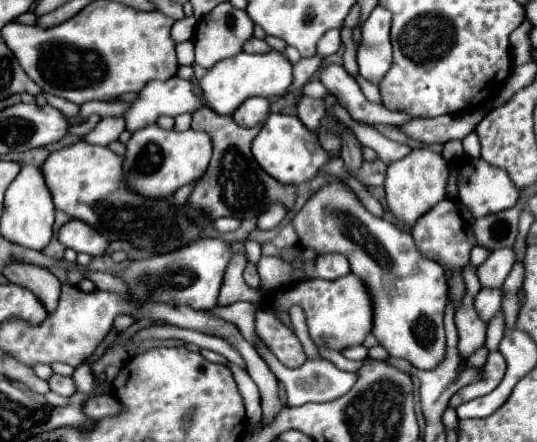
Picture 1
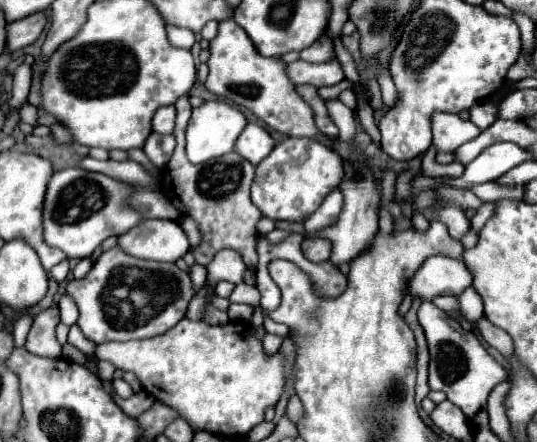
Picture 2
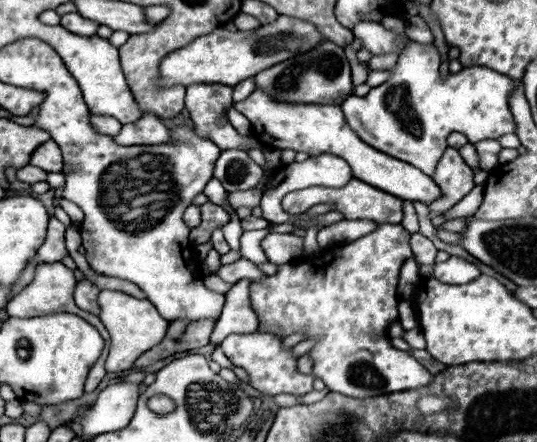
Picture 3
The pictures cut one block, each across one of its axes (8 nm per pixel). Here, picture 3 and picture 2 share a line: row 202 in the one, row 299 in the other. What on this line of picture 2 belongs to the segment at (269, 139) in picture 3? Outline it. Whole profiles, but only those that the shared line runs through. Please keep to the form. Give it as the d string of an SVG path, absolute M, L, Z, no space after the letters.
M430 256L414 274L410 282L410 294L424 300L432 300L440 294L458 296L472 286L472 272L464 260L450 256Z

